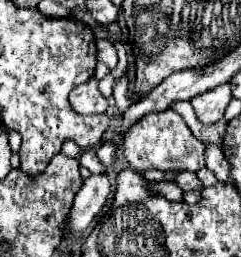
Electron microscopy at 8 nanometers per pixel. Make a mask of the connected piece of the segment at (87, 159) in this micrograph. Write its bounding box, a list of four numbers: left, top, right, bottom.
[80,148,106,174]

